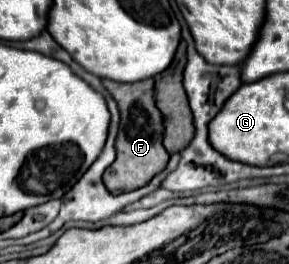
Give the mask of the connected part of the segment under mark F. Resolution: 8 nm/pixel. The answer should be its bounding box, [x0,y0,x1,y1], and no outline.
[103,79,169,193]

